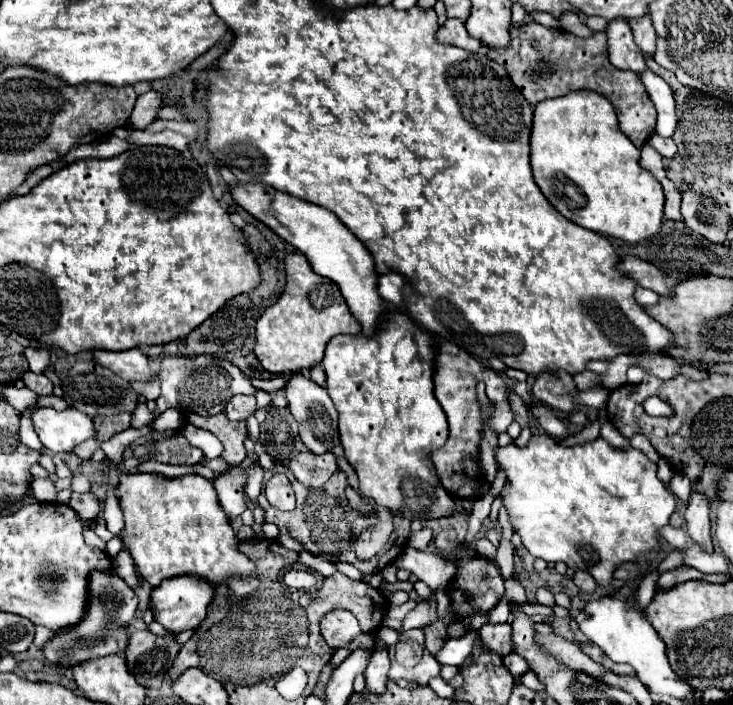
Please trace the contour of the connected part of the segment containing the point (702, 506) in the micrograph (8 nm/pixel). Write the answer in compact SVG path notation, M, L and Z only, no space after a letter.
M692 494L690 504L686 508L686 530L690 538L706 552L712 550L712 540L710 540L710 502L704 494Z

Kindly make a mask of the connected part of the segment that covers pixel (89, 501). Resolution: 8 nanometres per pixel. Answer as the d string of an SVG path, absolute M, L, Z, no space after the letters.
M92 492L72 494L70 506L78 512L80 518L86 518L86 520L94 520L100 514L100 500Z

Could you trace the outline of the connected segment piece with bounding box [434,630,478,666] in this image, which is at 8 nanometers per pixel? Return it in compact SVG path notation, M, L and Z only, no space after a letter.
M470 630L466 636L454 640L454 638L448 638L446 644L436 652L436 660L440 664L454 664L454 666L460 666L464 662L464 658L470 656L470 650L472 650L472 644L474 644L474 638L478 636L478 632Z

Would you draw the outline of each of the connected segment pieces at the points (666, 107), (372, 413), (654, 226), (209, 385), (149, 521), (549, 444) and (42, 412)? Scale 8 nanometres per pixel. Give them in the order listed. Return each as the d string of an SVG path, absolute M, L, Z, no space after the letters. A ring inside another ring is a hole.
M650 68L646 72L640 72L640 80L650 96L650 100L656 106L658 112L658 124L656 124L656 134L660 136L672 136L676 130L676 102L674 102L674 94L672 88L658 76L654 74Z
M394 308L380 318L374 336L334 336L326 346L322 368L328 376L328 394L340 414L340 444L348 462L358 472L360 492L408 518L432 520L454 514L454 498L442 488L440 478L430 464L430 454L442 448L448 438L448 422L434 396L434 336L414 324L408 314Z
M582 90L542 100L542 104L534 106L534 124L530 134L530 164L534 182L546 200L570 222L626 242L640 242L654 236L664 218L664 194L660 182L640 168L638 160L640 150L620 132L616 112L604 96Z
M208 354L200 356L164 356L162 366L160 366L160 384L162 384L162 394L156 400L158 408L156 412L164 412L168 408L182 408L184 412L194 412L200 416L214 416L224 412L230 396L234 394L254 394L254 386L250 384L250 378L236 368L232 362L224 358L210 358ZM232 388L248 388L248 390L232 390ZM170 402L170 406L168 406Z
M122 474L118 502L124 514L122 542L130 550L140 576L154 588L162 580L196 572L210 582L228 582L232 596L240 598L258 588L254 562L238 552L236 534L218 504L212 482L198 474L166 478L162 474Z
M546 432L532 434L532 438L528 440L526 446L516 446L514 442L510 442L508 446L498 446L496 448L496 466L498 466L498 470L504 470L504 474L506 474L506 486L502 488L500 498L502 498L502 504L504 504L506 512L508 512L512 530L520 534L524 548L534 558L542 558L546 562L564 562L572 570L586 570L586 572L590 572L594 576L594 580L600 586L606 586L606 584L612 582L612 572L616 570L616 566L620 566L622 562L632 562L636 556L640 556L644 552L650 552L650 550L654 550L658 546L658 540L656 540L658 534L656 532L658 532L660 526L668 524L668 518L670 518L670 514L676 508L674 494L670 492L670 488L666 484L662 484L656 478L656 464L654 462L650 462L642 452L638 452L634 448L614 448L602 436L598 436L592 442L584 442L584 444L576 444L576 446L564 446L556 438L548 436Z
M36 408L30 412L30 418L34 422L34 430L42 442L42 446L46 450L50 450L52 454L66 454L70 452L74 446L82 444L84 440L88 438L94 438L94 424L92 420L78 412L78 410L64 410L64 412L58 412L54 408Z

